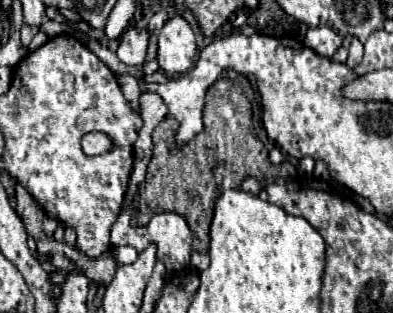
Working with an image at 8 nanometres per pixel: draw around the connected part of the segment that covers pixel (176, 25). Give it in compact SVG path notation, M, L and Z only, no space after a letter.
M180 16L170 18L158 34L158 64L168 76L184 74L194 66L198 48L188 22Z

